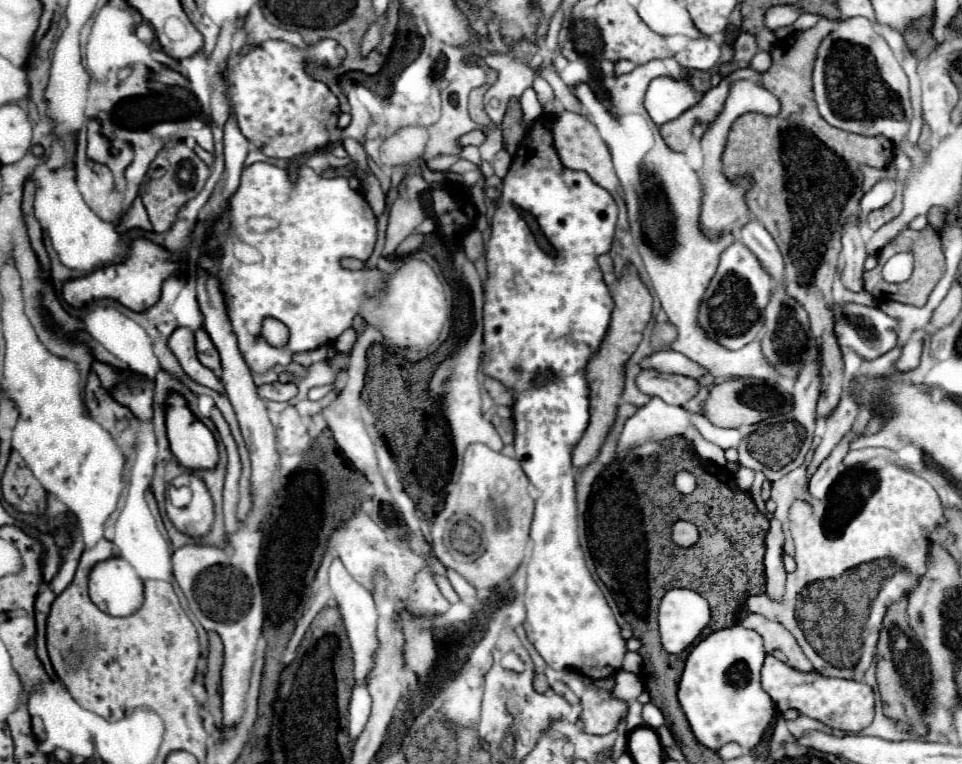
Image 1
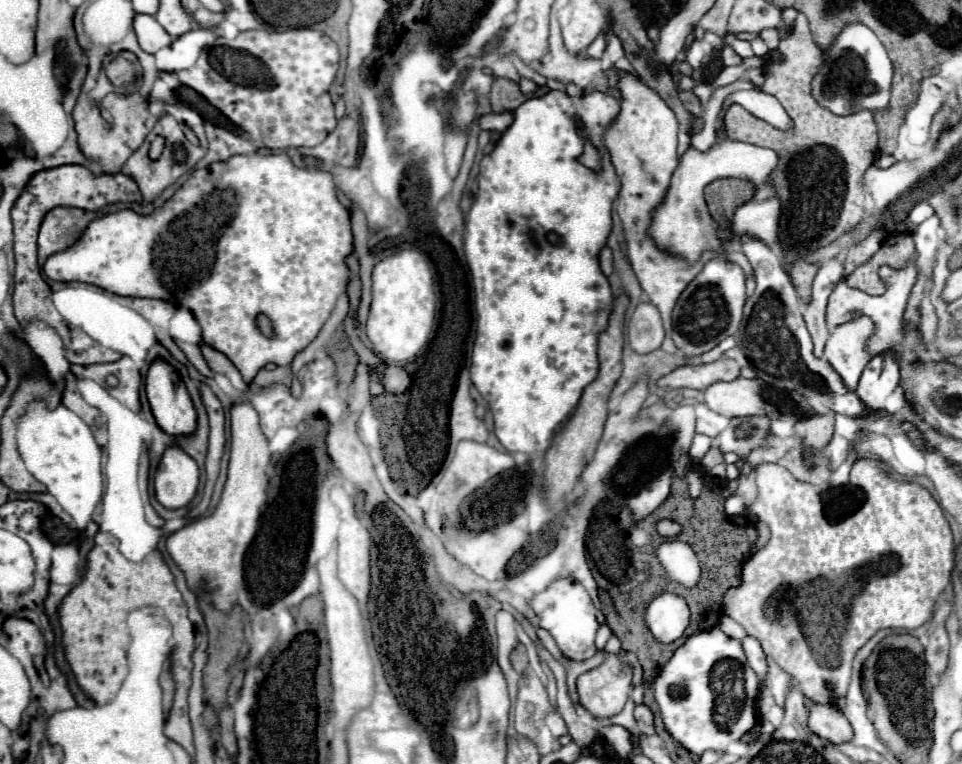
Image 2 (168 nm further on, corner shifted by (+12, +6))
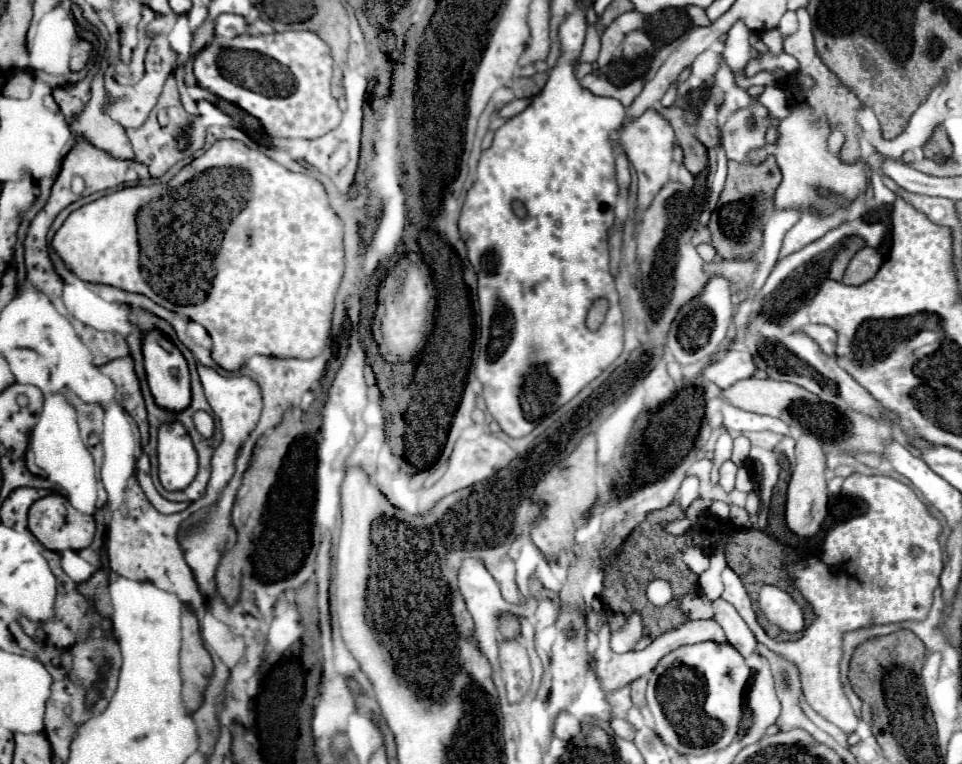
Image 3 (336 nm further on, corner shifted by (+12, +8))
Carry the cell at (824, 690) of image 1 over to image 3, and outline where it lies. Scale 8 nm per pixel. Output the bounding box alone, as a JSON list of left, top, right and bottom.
[713,599,757,655]

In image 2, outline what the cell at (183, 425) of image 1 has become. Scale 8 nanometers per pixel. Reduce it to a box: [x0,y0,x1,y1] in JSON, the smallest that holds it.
[145,359,197,435]

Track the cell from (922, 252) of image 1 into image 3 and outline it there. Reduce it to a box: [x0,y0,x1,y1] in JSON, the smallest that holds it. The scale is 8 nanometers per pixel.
[843,247,881,285]

